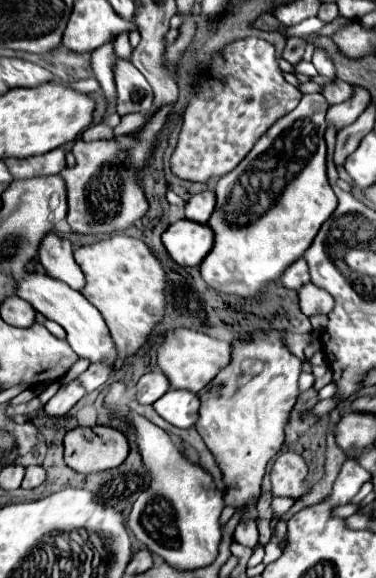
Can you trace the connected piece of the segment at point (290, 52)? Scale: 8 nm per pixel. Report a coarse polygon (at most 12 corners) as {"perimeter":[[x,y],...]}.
{"perimeter":[[288,38],[282,57],[292,65],[301,61],[307,43]]}

